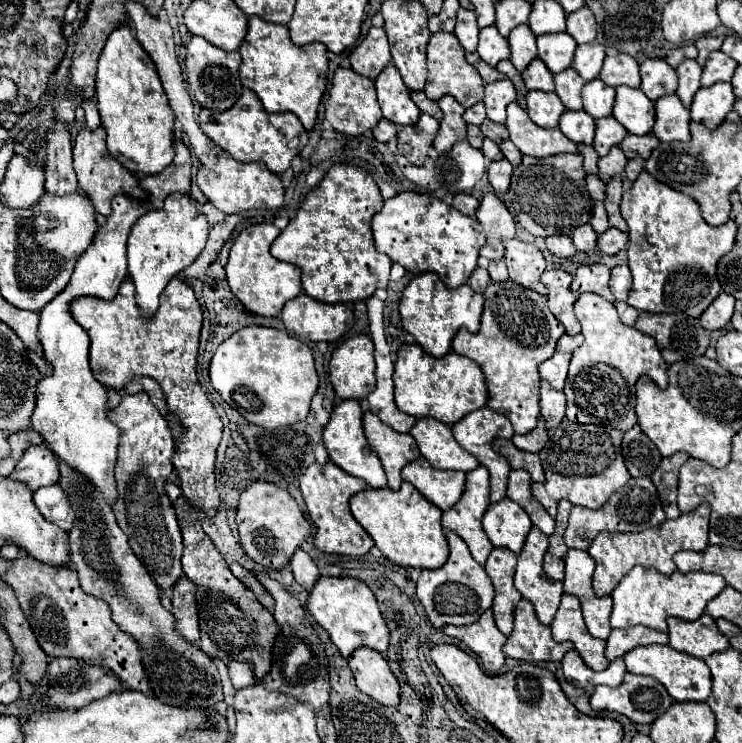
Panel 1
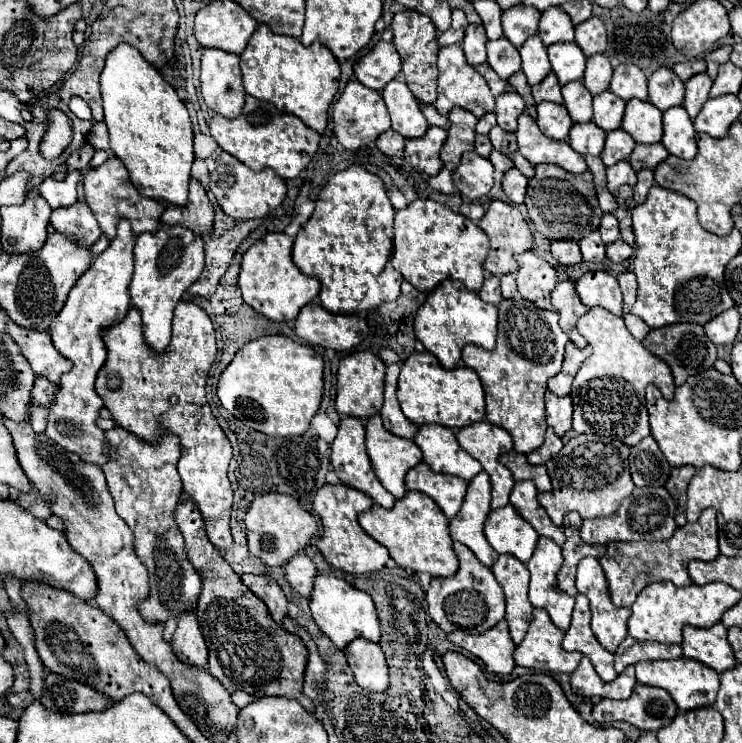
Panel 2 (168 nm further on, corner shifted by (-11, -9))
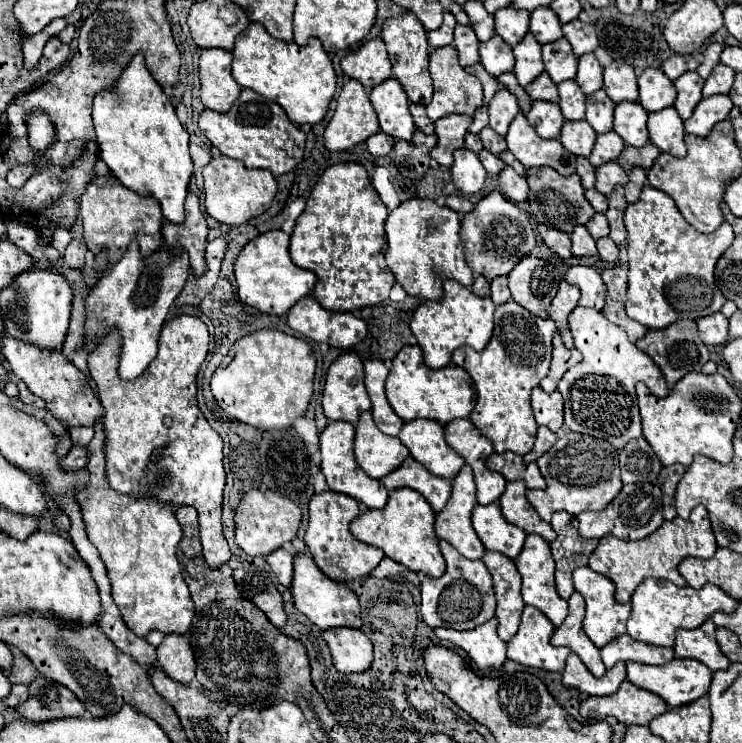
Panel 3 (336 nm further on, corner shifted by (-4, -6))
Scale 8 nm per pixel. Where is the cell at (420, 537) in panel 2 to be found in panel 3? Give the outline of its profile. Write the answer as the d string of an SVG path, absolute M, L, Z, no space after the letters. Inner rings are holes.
M404 487L392 491L386 507L364 511L350 523L350 533L366 545L380 547L390 559L406 565L410 571L420 571L430 577L440 577L444 573L444 557L434 533L434 511L414 489Z

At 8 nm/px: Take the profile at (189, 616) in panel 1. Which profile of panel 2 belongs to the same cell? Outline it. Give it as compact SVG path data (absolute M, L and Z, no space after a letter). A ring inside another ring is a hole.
M185 610L179 616L179 624L171 644L173 652L179 654L179 660L183 660L185 664L195 664L195 666L207 664L207 644L193 610Z

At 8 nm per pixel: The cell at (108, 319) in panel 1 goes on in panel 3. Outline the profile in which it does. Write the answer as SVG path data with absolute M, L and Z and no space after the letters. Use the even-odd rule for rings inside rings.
M182 315L182 317L174 317L174 319L168 319L162 333L160 333L160 341L158 341L158 355L156 359L148 365L148 369L136 379L136 381L120 381L120 377L116 377L116 353L120 353L120 337L116 337L116 333L112 333L112 337L100 341L100 345L88 353L88 373L92 377L92 381L96 383L98 387L98 401L100 405L104 407L104 433L106 433L106 447L104 447L104 453L106 453L106 475L108 475L108 483L112 485L114 491L118 493L126 493L126 495L132 495L132 497L144 497L144 495L156 495L162 503L176 503L176 505L192 505L196 511L198 511L198 523L200 523L200 543L202 543L202 551L204 551L204 559L206 563L210 565L210 569L220 569L228 559L230 559L230 549L228 549L228 543L222 535L222 523L220 523L220 515L222 515L222 491L224 491L224 483L226 483L226 477L224 477L224 467L222 467L222 437L208 425L208 421L204 419L198 403L196 403L196 373L202 365L202 361L206 359L206 353L208 353L208 327L194 315ZM168 443L168 444L167 444ZM160 449L156 461L152 463L154 459L154 451Z

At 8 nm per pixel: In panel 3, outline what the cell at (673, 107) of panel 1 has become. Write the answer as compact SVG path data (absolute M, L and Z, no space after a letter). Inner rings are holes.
M666 107L662 111L652 113L648 117L648 131L650 131L650 143L656 145L660 151L670 153L672 157L686 155L684 125L674 107Z

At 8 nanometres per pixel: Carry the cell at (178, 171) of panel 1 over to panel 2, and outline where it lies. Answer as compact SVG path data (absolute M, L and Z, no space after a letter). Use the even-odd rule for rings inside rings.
M191 178L191 182L189 182L189 202L185 206L167 204L167 210L163 212L161 222L167 224L167 226L173 226L173 224L187 226L193 232L199 232L201 236L211 232L213 206L207 198L205 188L199 184L199 180Z

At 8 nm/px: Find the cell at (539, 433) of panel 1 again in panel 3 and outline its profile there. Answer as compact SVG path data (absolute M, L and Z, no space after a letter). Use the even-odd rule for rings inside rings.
M538 427L538 435L536 435L536 443L532 447L532 451L524 457L526 463L532 463L532 461L538 461L538 457L542 457L554 443L558 441L556 433L552 433L550 429L544 429L544 427Z

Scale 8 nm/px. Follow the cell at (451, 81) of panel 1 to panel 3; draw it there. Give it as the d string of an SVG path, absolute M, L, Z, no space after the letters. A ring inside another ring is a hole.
M444 47L444 49L434 49L430 53L430 75L434 81L434 97L426 105L428 119L434 123L446 115L452 113L462 113L462 115L474 115L474 111L482 105L482 85L480 81L466 73L460 63L458 63L458 51L454 47Z

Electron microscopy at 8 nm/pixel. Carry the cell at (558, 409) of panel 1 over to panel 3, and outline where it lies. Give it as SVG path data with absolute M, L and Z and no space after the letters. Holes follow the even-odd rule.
M536 387L532 391L532 411L538 425L546 425L554 433L562 427L562 401L558 391L546 393L544 389Z

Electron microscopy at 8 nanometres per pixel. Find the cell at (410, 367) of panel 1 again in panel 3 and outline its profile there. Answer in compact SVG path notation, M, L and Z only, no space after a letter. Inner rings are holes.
M406 345L394 357L390 375L386 379L386 397L398 417L402 417L402 421L426 417L442 425L456 417L468 417L474 409L476 399L472 379L464 369L456 365L448 365L442 369L426 367L422 359L422 349L418 345Z

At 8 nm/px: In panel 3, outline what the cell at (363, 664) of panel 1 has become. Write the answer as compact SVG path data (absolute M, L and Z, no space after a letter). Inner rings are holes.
M326 629L322 631L322 639L328 643L332 663L340 673L368 671L372 663L372 641L360 629Z

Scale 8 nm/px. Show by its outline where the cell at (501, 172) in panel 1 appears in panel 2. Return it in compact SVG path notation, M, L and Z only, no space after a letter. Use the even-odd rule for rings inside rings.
M517 168L507 170L503 176L503 192L507 194L509 202L521 204L525 200L525 192L527 192L527 178Z

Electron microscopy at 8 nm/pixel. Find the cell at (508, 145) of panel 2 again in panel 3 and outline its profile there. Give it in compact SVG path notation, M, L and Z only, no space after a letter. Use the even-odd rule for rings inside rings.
M486 127L484 131L480 131L480 139L482 139L482 143L484 143L484 149L488 149L488 151L494 153L494 155L506 151L506 139L500 137L500 135L496 135L490 127Z

